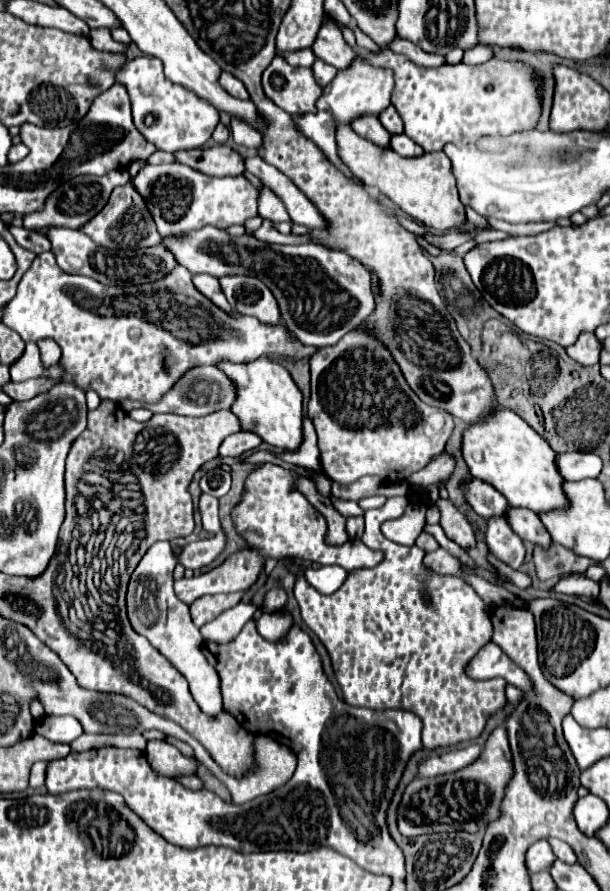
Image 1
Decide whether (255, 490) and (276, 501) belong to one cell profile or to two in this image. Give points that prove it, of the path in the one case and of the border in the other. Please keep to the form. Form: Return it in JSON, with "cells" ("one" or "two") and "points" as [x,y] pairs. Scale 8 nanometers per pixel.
{"cells":"one","points":[[265,498]]}

